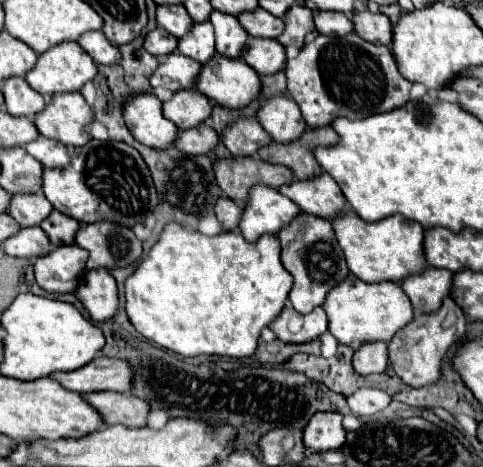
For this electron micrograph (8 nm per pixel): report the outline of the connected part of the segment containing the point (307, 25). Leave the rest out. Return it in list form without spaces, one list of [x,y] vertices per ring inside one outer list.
[[[294,5],[288,11],[288,15],[284,17],[284,23],[286,23],[286,29],[278,37],[278,43],[282,43],[284,47],[292,45],[292,47],[302,49],[306,43],[306,37],[316,31],[312,11],[308,11],[306,7],[300,7],[300,5]]]

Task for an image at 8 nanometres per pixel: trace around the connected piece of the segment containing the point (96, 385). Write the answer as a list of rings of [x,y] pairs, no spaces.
[[[96,357],[76,373],[52,373],[52,379],[70,391],[128,391],[132,385],[132,369],[126,361]]]

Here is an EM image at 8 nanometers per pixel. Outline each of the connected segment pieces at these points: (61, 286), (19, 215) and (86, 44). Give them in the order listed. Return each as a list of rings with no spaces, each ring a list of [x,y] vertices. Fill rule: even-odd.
[[[62,245],[34,263],[36,283],[48,293],[76,293],[88,253],[78,245]]]
[[[42,193],[12,195],[8,215],[12,215],[22,227],[40,225],[48,213],[52,213],[52,205],[48,205],[48,199]]]
[[[84,33],[78,43],[100,65],[116,65],[116,61],[120,61],[118,47],[112,45],[104,33]]]

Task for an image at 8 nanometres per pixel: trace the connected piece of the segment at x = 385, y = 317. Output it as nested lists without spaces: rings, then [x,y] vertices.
[[[352,275],[328,293],[322,307],[328,315],[328,331],[338,339],[338,343],[354,349],[372,341],[392,341],[394,333],[414,319],[412,303],[398,283],[364,283]]]

